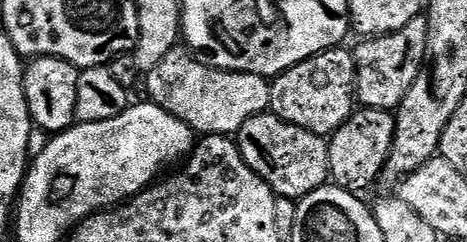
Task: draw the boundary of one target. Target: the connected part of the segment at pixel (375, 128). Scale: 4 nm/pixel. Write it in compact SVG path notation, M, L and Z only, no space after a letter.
M364 107L352 112L350 118L327 140L330 179L334 187L356 194L363 194L366 188L373 187L375 179L383 176L394 133L395 117L391 112Z

